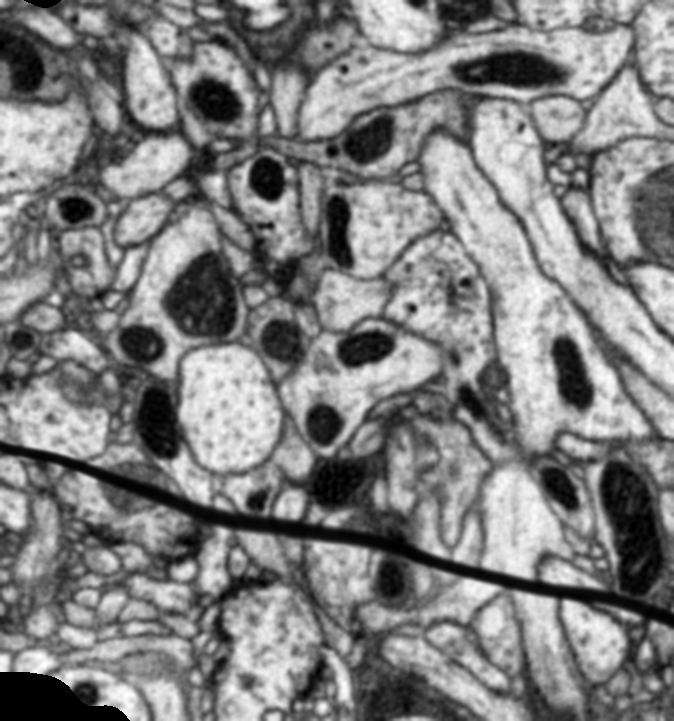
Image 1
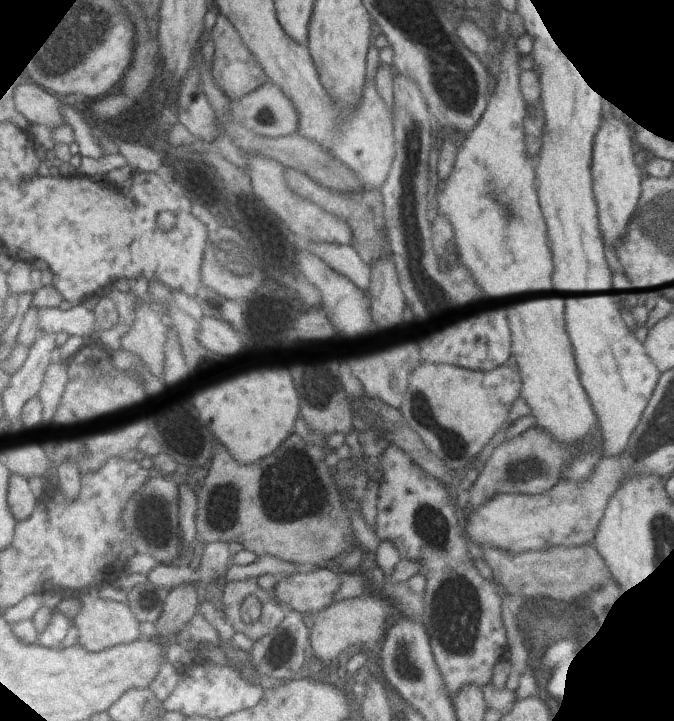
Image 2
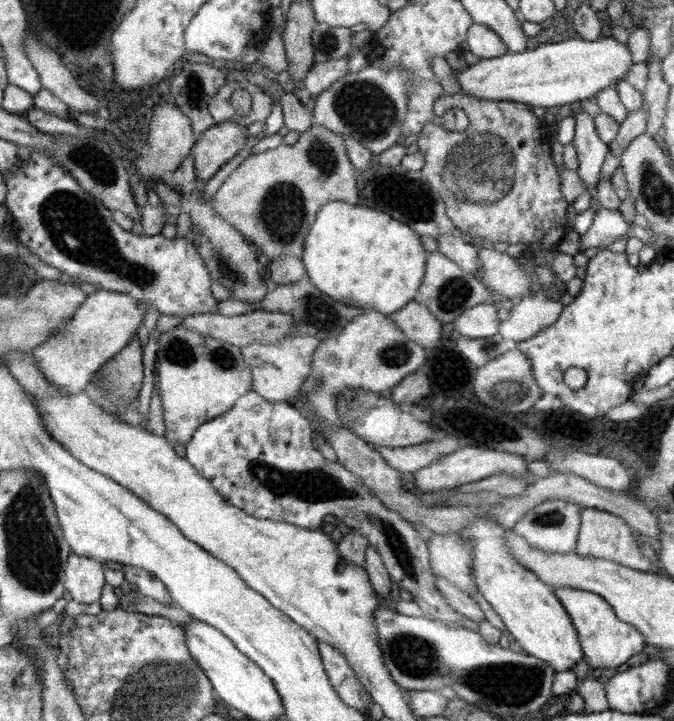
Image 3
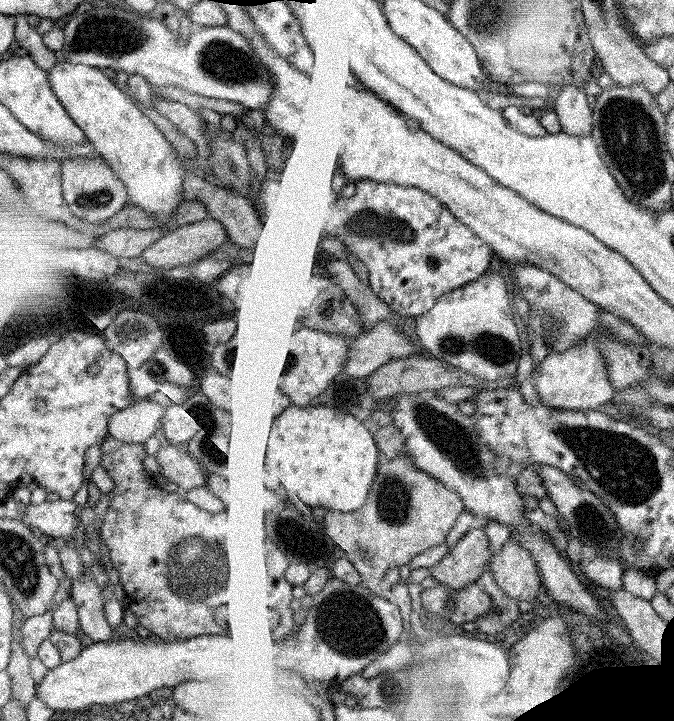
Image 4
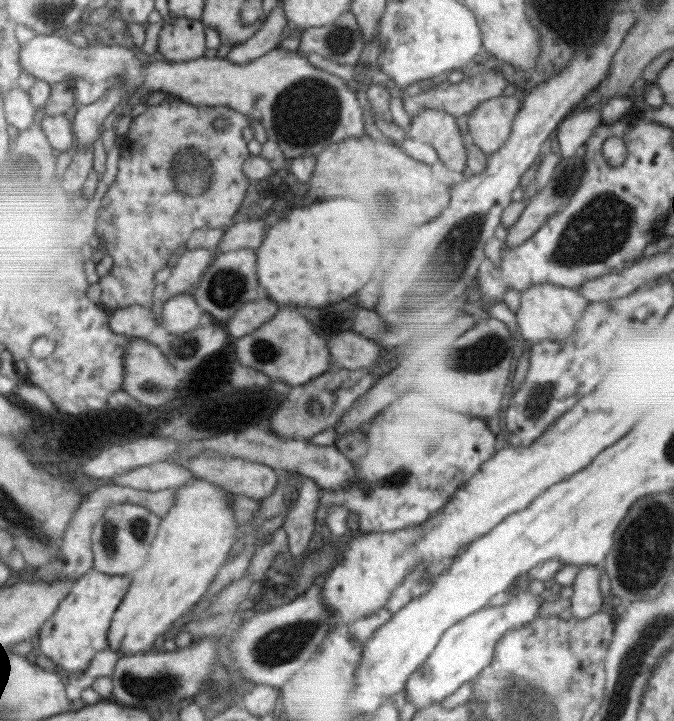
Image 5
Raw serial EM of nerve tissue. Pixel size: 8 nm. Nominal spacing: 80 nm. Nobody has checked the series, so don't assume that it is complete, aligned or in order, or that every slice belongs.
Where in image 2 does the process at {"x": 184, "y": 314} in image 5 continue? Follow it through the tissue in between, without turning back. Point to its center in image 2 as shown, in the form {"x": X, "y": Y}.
{"x": 217, "y": 336}

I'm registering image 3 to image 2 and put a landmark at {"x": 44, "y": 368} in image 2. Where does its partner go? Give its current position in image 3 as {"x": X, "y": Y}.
{"x": 580, "y": 187}

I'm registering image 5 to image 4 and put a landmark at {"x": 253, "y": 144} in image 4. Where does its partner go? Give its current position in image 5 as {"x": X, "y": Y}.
{"x": 296, "y": 567}

